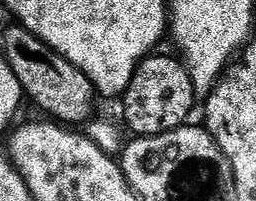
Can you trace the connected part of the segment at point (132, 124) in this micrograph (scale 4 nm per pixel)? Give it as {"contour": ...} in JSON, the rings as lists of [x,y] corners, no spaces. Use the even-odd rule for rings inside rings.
{"contour":[[[155,52],[136,68],[126,93],[121,95],[122,114],[126,117],[125,129],[131,130],[131,135],[151,138],[174,130],[178,126],[187,125],[190,113],[194,110],[194,85],[190,72],[177,57],[169,58],[163,52]]]}

